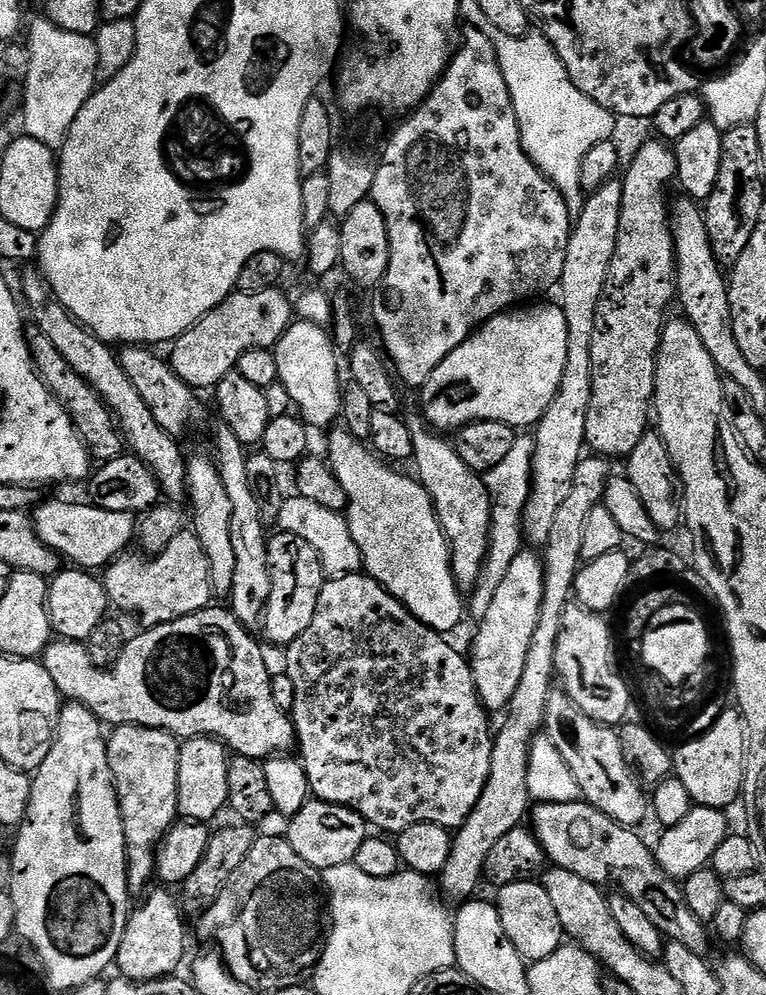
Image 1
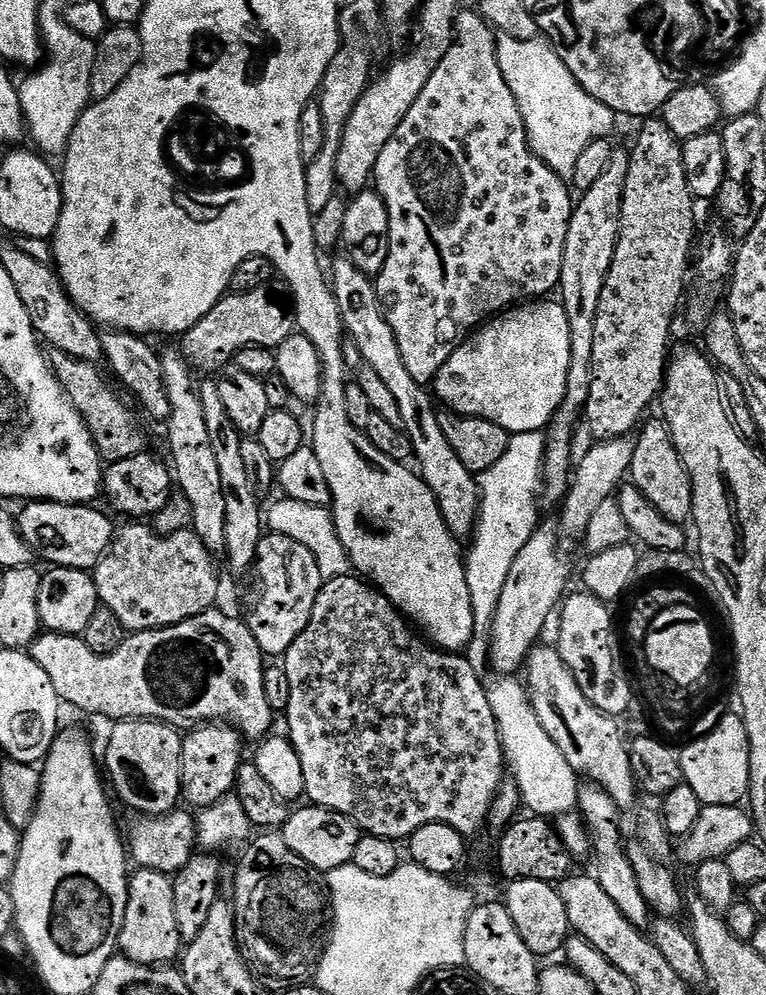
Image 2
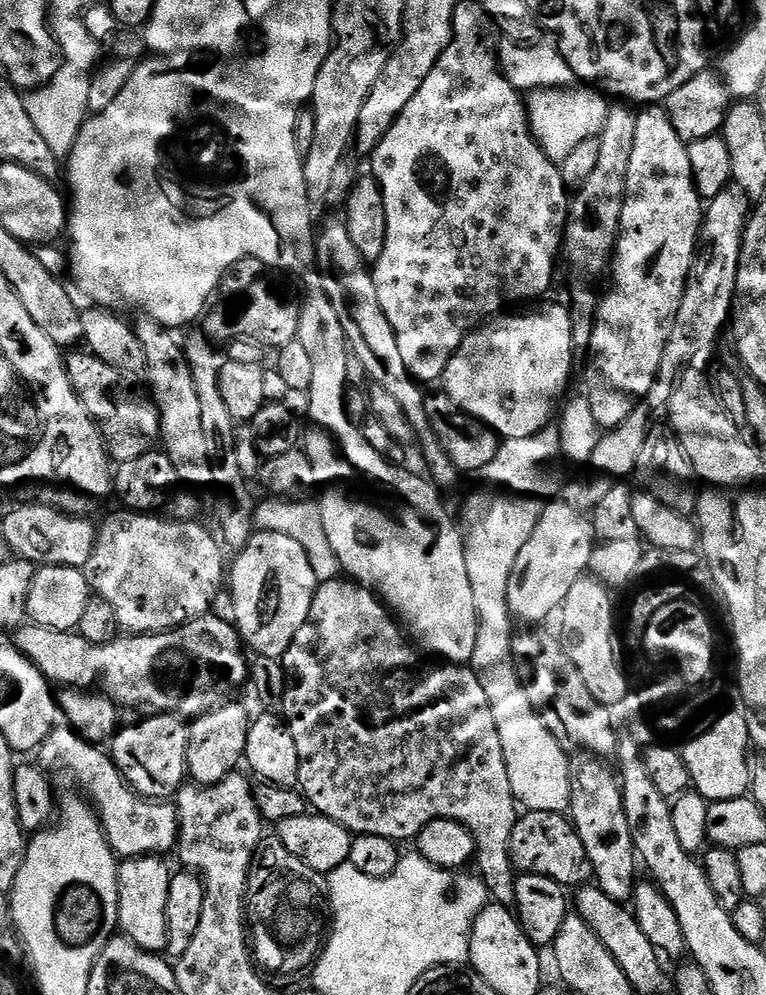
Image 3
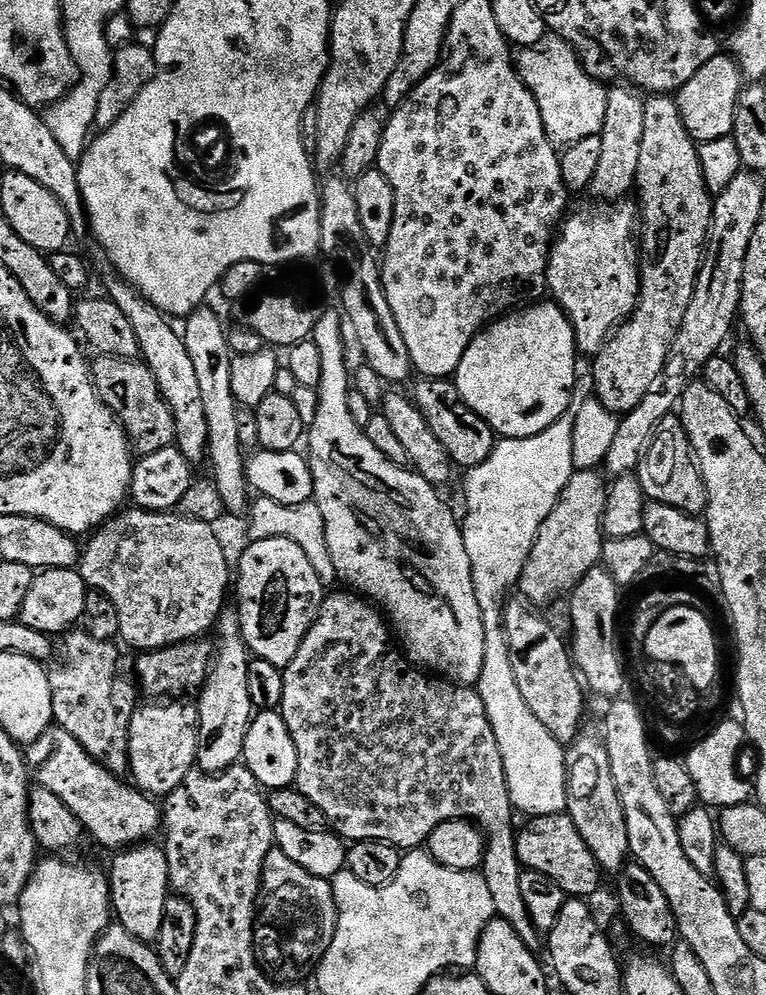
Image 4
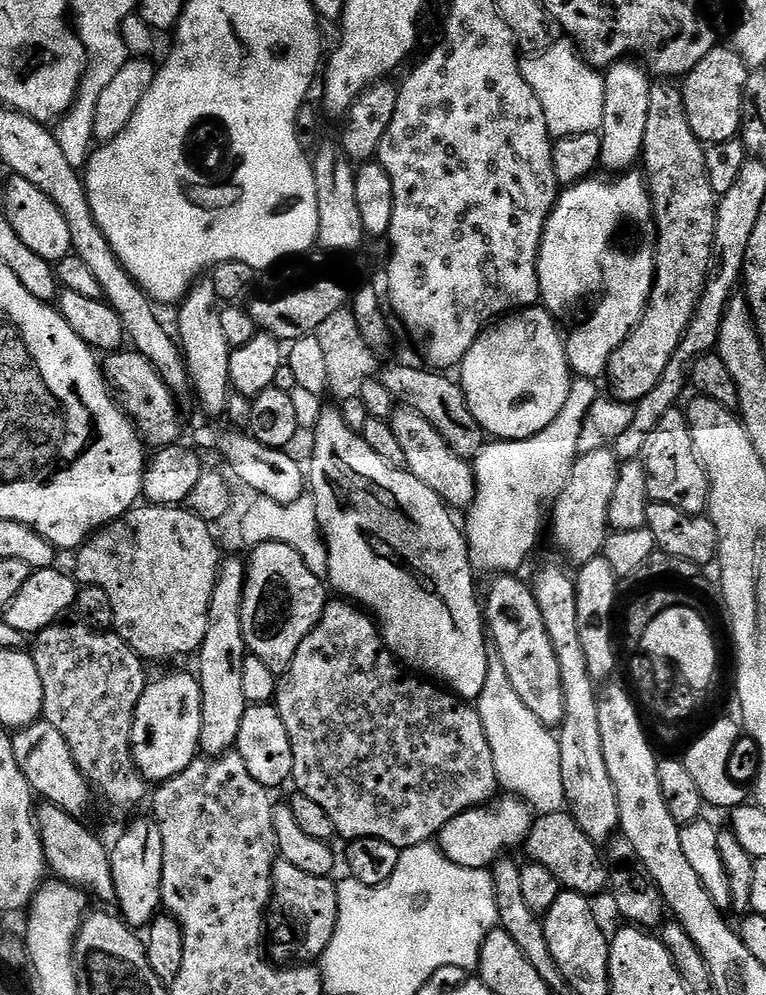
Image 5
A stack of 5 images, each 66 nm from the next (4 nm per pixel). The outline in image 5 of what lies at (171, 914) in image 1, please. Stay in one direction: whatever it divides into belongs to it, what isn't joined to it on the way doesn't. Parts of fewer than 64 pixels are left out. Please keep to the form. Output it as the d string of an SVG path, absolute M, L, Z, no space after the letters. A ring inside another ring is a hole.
M155 819L136 820L110 848L114 870L115 905L133 930L147 929L162 908L162 834Z

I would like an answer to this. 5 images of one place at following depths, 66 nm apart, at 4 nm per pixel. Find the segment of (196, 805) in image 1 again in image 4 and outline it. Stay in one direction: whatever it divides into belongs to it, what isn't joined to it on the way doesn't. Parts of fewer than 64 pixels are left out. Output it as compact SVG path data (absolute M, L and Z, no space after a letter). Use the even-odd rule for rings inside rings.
M228 610L221 615L220 619L216 622L214 629L214 659L210 665L210 671L208 673L207 680L204 681L204 687L198 696L198 719L196 722L196 762L195 767L201 772L211 772L213 774L217 772L225 772L227 768L232 768L238 763L241 763L244 755L244 747L246 746L246 734L250 730L252 725L252 717L254 715L254 709L250 702L250 690L246 690L246 670L248 669L248 661L250 659L250 653L248 651L248 643L244 640L242 634L242 626L240 625L239 615L235 611Z

